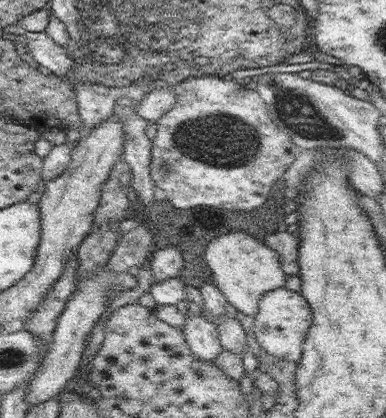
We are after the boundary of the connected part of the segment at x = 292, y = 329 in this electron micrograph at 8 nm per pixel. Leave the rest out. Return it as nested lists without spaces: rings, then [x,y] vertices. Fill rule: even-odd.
[[[284,286],[261,296],[252,331],[261,348],[268,354],[280,360],[298,363],[303,353],[307,332],[312,324],[312,317],[309,302],[300,293],[288,290]]]

